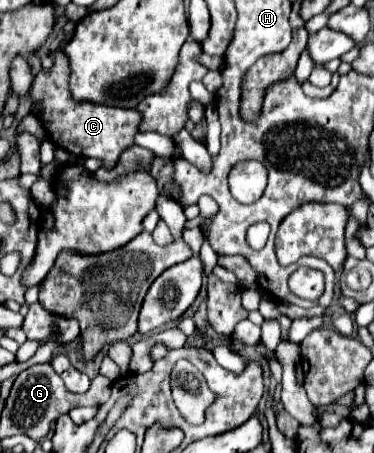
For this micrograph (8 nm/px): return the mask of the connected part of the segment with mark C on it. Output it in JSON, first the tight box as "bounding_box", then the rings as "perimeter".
{"bounding_box":[29,50,143,170],"perimeter":[[[55,50],[51,52],[51,58],[53,58],[53,66],[49,70],[41,68],[29,90],[33,104],[39,106],[39,120],[45,132],[49,134],[51,142],[67,150],[69,154],[77,158],[95,158],[107,170],[115,168],[121,152],[135,144],[135,134],[139,132],[139,126],[143,120],[141,112],[131,108],[115,108],[115,106],[73,100],[69,90],[71,66],[69,66],[67,54],[63,54],[61,50]]]}

